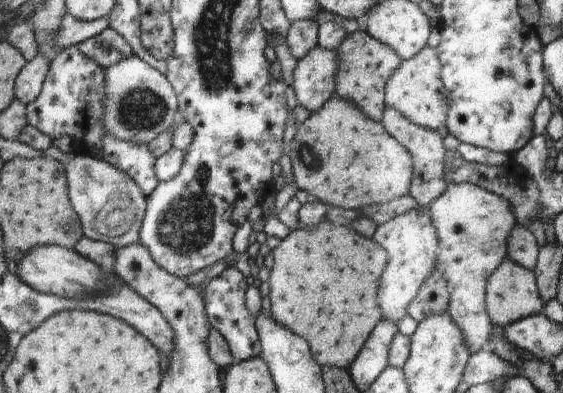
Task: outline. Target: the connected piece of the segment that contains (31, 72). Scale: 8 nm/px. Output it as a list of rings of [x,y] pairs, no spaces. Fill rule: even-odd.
[[[41,54],[35,60],[28,62],[16,87],[16,96],[25,105],[31,105],[43,92],[51,68],[51,58],[47,55]]]

